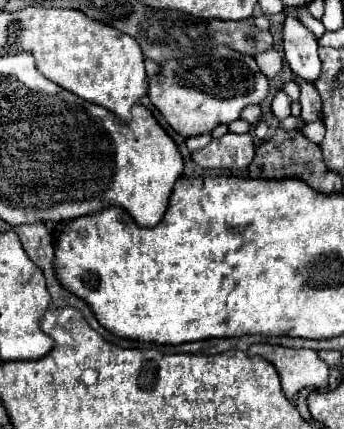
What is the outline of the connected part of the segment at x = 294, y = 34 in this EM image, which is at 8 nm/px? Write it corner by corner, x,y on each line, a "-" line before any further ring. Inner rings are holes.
287,17
283,29
283,45
285,45
285,59
291,65
293,73
309,83
315,81
321,71
321,61
317,55
319,45
315,35
295,17

